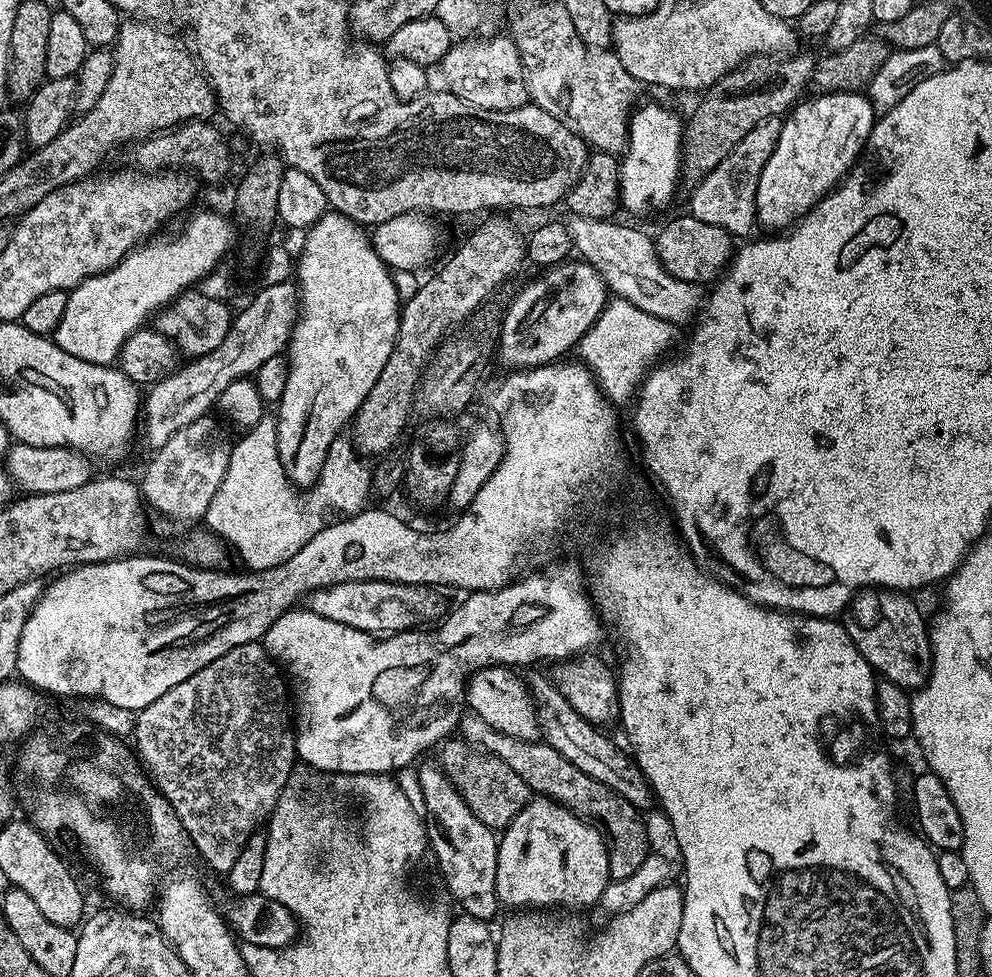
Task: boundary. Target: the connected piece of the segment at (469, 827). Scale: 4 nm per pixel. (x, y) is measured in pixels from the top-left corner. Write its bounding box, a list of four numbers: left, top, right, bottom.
[420,767,498,922]

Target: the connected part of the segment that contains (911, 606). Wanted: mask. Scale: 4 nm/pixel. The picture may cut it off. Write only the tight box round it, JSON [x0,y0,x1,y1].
[846,586,932,690]

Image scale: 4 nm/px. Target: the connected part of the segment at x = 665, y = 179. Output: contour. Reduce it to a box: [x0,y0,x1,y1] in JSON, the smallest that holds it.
[620,104,682,206]

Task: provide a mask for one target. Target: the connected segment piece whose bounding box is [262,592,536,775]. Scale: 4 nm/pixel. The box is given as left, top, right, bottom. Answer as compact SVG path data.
M474 592L472 595L472 604L467 604L464 612L460 616L454 616L450 611L447 616L452 619L452 624L439 625L437 632L416 632L420 630L409 630L407 632L398 632L385 635L383 638L377 638L371 632L363 632L357 628L346 626L342 622L330 622L330 618L322 618L318 614L301 610L289 610L273 622L266 630L262 638L262 643L269 656L276 661L290 685L290 696L294 701L294 731L296 733L296 755L307 767L316 769L317 772L344 773L346 775L362 774L363 772L379 772L381 774L391 773L392 767L404 768L419 752L424 752L427 748L435 749L445 738L451 737L452 732L457 731L458 725L462 720L462 711L460 707L465 707L466 693L470 688L470 681L477 674L488 668L502 666L505 660L523 660L526 666L535 665L536 662L532 656L516 656L512 648L512 640L508 640L508 648L500 648L500 640L494 640L492 637L482 637L480 634L480 600L484 600L484 592Z

